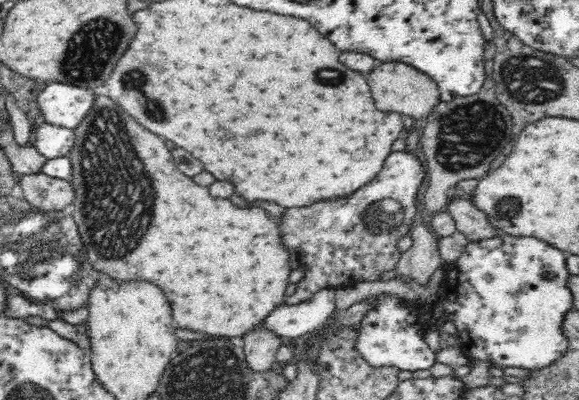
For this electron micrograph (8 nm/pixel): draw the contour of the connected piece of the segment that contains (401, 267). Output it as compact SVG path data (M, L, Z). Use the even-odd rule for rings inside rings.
M430 226L410 227L409 235L412 237L412 247L401 255L393 270L382 274L380 281L388 282L403 275L420 285L426 285L436 269L443 266L438 242L440 236Z

